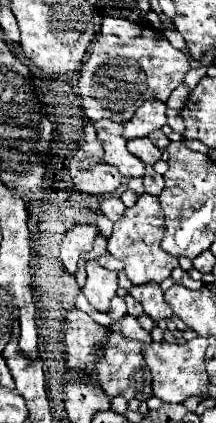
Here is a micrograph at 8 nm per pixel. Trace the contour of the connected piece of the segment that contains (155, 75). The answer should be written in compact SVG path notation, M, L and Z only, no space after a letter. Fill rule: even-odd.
M106 17L98 37L88 47L88 57L78 79L80 97L84 99L84 113L92 121L104 117L112 121L128 121L140 103L148 99L166 101L170 93L184 81L188 71L188 53L172 47L162 33L128 19ZM140 31L144 31L144 35Z

